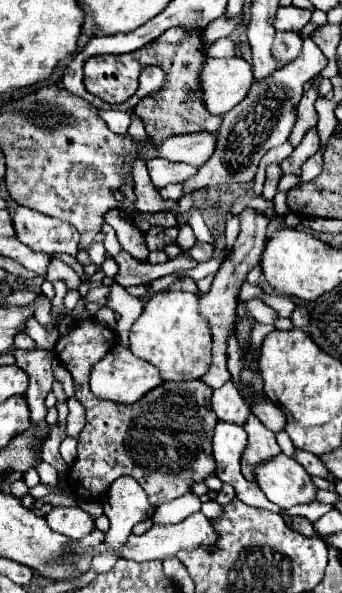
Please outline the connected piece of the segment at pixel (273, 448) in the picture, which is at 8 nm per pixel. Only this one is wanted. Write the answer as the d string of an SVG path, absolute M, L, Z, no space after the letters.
M253 414L247 418L245 422L245 430L249 434L249 442L247 442L247 448L243 452L243 476L251 482L251 484L257 484L255 482L255 468L259 464L263 464L265 460L277 456L281 452L277 440L275 440L275 434L271 434L271 430L267 430L259 418L255 418Z

